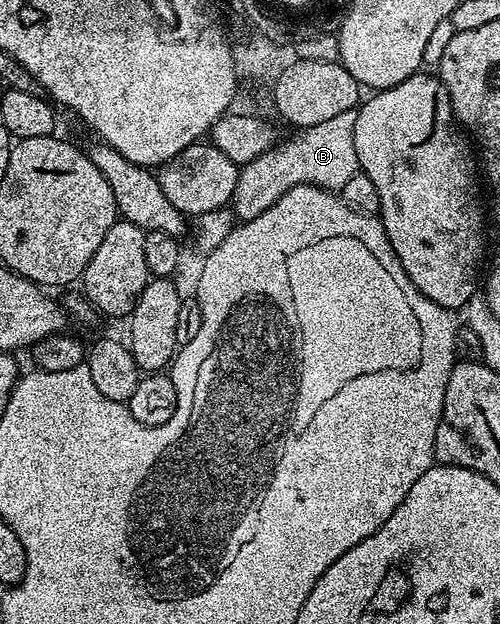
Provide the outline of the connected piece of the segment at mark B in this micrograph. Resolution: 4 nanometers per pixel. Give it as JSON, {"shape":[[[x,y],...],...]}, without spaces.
{"shape":[[[357,109],[345,110],[332,120],[296,132],[285,143],[276,144],[261,157],[244,164],[240,168],[231,202],[234,216],[242,222],[253,220],[275,204],[289,189],[299,184],[313,184],[327,190],[341,191],[345,182],[359,170],[353,144],[356,121]]]}

